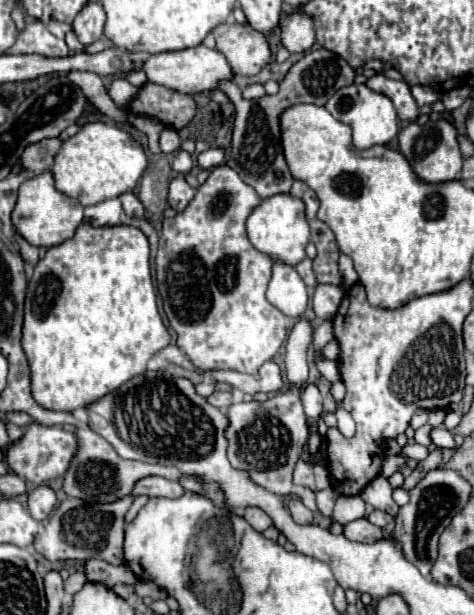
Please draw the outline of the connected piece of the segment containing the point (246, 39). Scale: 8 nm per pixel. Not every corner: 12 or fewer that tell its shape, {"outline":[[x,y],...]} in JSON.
{"outline":[[248,23],[214,29],[236,75],[260,73],[272,57]]}

